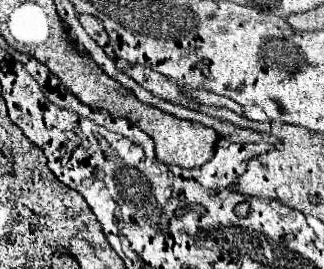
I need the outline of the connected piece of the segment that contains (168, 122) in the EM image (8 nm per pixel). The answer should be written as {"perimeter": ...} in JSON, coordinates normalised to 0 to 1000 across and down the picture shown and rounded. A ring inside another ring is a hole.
{"perimeter":[[[352,301],[352,353],[340,353],[340,368],[327,368],[327,383],[315,383],[315,405],[327,405],[346,428],[352,428],[352,413],[364,413],[364,435],[395,442],[401,457],[426,465],[451,502],[463,502],[481,539],[481,591],[519,621],[549,613],[568,628],[599,628],[599,621],[617,621],[636,599],[648,599],[648,584],[660,576],[660,539],[673,524],[673,494],[660,480],[630,472],[623,457],[549,442],[469,390],[451,390],[451,383],[426,375],[420,353],[401,331],[377,323],[364,301]]]}

